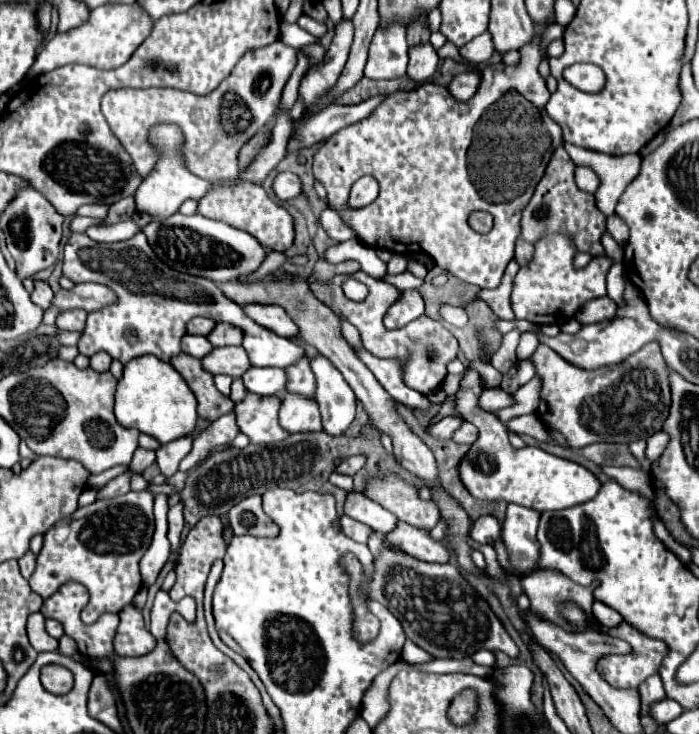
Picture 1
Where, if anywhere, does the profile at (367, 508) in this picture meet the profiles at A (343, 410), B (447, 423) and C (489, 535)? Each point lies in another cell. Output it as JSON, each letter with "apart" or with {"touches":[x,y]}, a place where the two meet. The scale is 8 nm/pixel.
{"A":"apart","B":"apart","C":"apart"}

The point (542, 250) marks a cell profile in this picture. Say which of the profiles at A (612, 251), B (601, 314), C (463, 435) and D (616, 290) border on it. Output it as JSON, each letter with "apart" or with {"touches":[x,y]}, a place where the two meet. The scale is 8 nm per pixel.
{"A":{"touches":[608,258]},"B":{"touches":[588,302]},"C":"apart","D":{"touches":[606,279]}}

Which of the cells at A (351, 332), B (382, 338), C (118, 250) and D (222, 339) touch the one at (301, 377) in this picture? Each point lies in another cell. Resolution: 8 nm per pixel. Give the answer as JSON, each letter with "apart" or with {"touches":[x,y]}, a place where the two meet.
{"A":"apart","B":"apart","C":{"touches":[296,362]},"D":"apart"}

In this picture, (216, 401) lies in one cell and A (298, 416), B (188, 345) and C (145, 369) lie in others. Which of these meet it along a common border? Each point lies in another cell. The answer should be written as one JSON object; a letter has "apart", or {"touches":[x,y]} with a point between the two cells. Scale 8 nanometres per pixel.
{"A":"apart","B":{"touches":[191,355]},"C":{"touches":[187,386]}}

